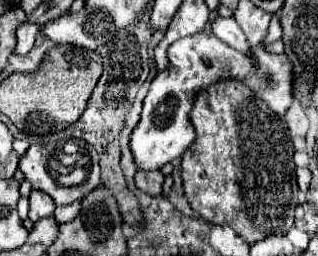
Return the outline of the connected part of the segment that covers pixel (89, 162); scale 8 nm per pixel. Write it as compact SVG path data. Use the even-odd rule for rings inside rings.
M64 139L54 145L30 145L30 149L20 159L20 171L32 183L34 189L48 193L56 205L70 205L74 201L80 201L84 195L90 193L90 189L96 189L100 185L98 153L90 143L82 139ZM80 165L84 167L84 179L70 179L72 171Z

